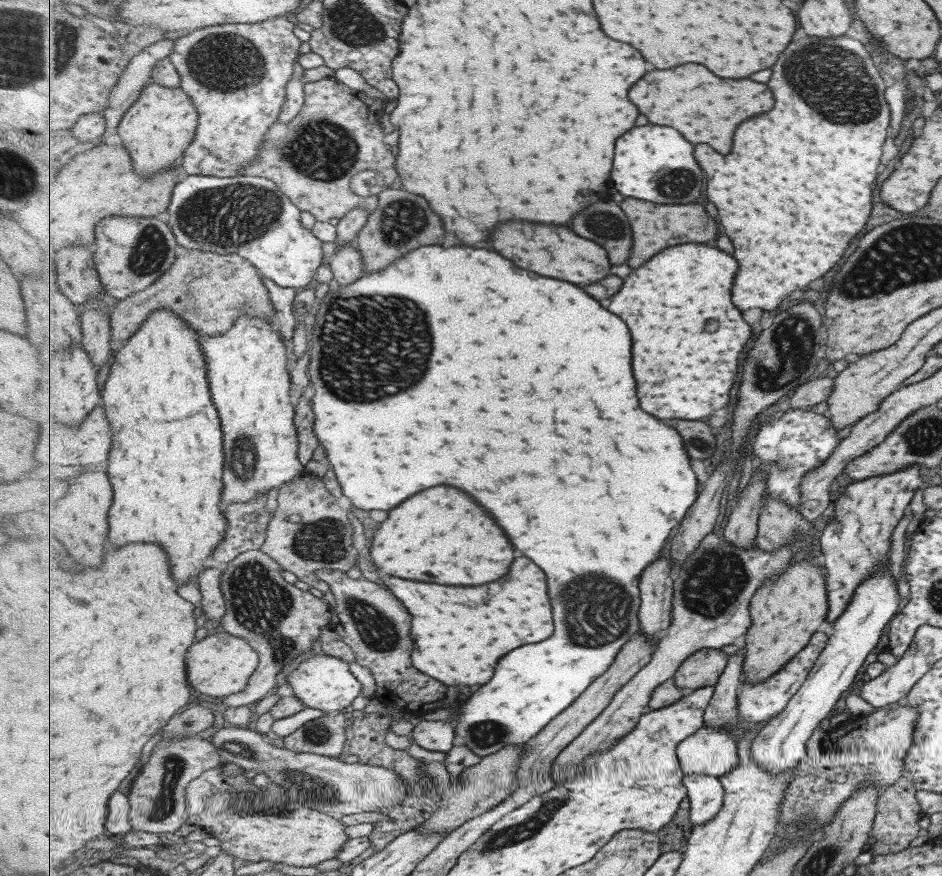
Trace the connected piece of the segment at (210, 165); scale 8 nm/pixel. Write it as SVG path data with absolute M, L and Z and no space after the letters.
M285 17L269 18L255 24L210 26L175 39L175 48L169 57L180 72L180 87L194 99L199 110L199 126L195 142L183 158L184 170L189 174L233 178L243 175L241 170L253 166L259 160L259 148L265 142L269 128L279 120L283 104L287 102L287 86L294 77L301 46L306 44L297 38L295 24Z

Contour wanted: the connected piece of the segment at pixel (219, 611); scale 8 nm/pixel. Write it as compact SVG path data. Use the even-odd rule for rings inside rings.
M209 568L201 574L200 588L202 592L201 608L205 610L207 619L223 620L227 614L227 604L222 591L221 574L223 571L217 568Z

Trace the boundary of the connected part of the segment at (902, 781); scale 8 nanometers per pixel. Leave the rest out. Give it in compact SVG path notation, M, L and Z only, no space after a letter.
M907 775L899 777L895 784L884 787L880 791L880 796L875 803L874 820L867 842L867 851L871 852L872 856L901 852L909 847L911 840L918 837L920 828L917 822L924 814L915 799L915 791L916 788Z

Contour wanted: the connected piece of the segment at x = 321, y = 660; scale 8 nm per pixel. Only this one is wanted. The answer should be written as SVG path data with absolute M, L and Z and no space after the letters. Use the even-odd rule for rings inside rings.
M326 654L313 655L301 662L296 670L289 674L286 682L291 683L293 694L301 699L305 706L319 708L326 713L342 712L363 692L363 684L353 676L349 663Z

